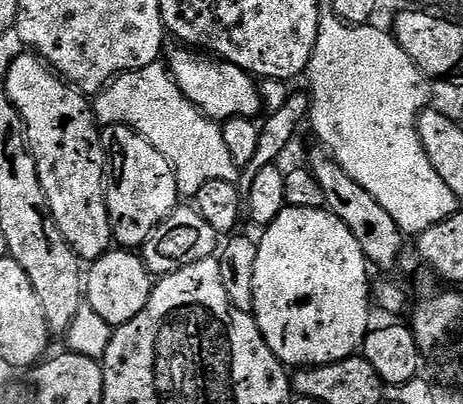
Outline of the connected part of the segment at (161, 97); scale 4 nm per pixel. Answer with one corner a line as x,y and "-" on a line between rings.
156,62
141,70
122,72
120,76
116,76
111,81
109,86
104,87
94,97
93,111
95,123
103,128
124,124
125,127
133,129
138,136
144,136
169,162
169,166
177,178
177,190
180,197
195,197
197,190
201,190
201,186
206,186
208,182
233,182
234,184
239,182
241,169
233,162
233,158
229,158
229,150
225,146
222,127
207,117
182,93
166,63

